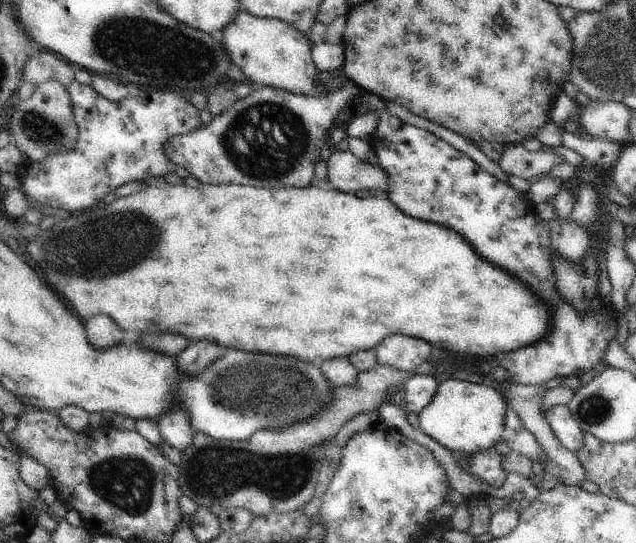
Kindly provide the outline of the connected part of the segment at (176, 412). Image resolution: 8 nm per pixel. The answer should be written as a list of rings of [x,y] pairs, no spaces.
[[[176,405],[168,413],[164,413],[158,419],[157,424],[161,437],[172,449],[182,452],[186,447],[192,445],[196,431],[190,423],[188,411],[184,411],[180,405]]]

